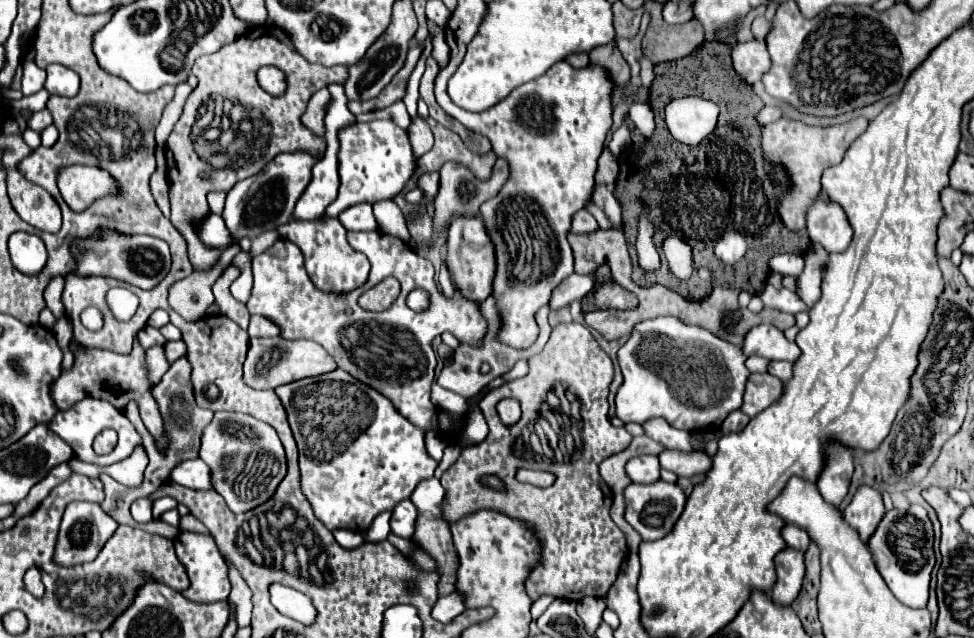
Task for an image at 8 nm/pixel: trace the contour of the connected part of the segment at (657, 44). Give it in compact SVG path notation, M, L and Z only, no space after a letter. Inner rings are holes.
M649 4L649 12L651 22L645 32L643 54L639 58L641 80L647 88L653 80L653 64L683 58L704 43L704 30L697 20L689 20L681 26L669 26L661 16L661 4Z

